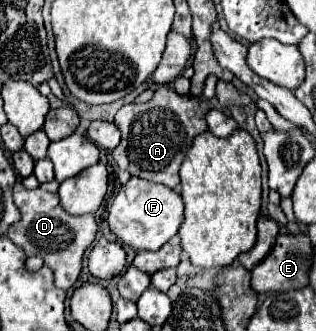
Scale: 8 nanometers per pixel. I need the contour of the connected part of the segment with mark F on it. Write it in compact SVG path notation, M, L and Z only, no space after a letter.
M131 177L131 181L127 185L123 185L109 209L109 227L111 231L121 239L121 243L131 245L135 251L157 251L161 249L181 227L183 223L183 201L181 195L161 183L153 183L147 179L139 179L139 177Z

